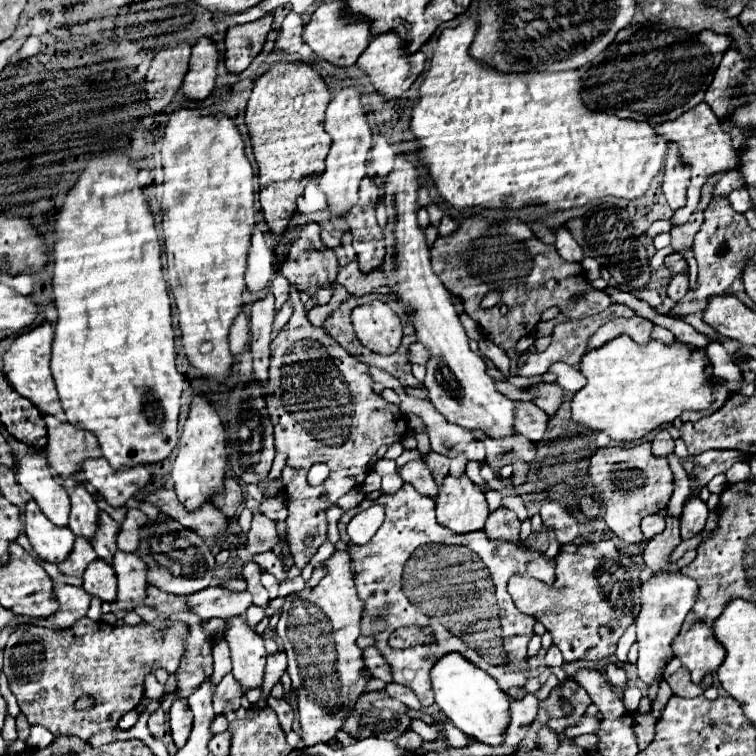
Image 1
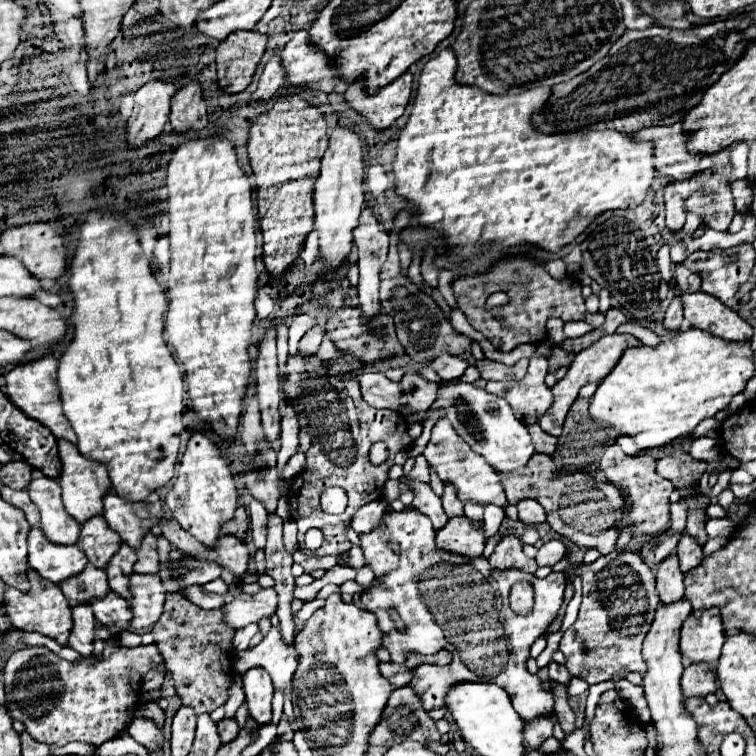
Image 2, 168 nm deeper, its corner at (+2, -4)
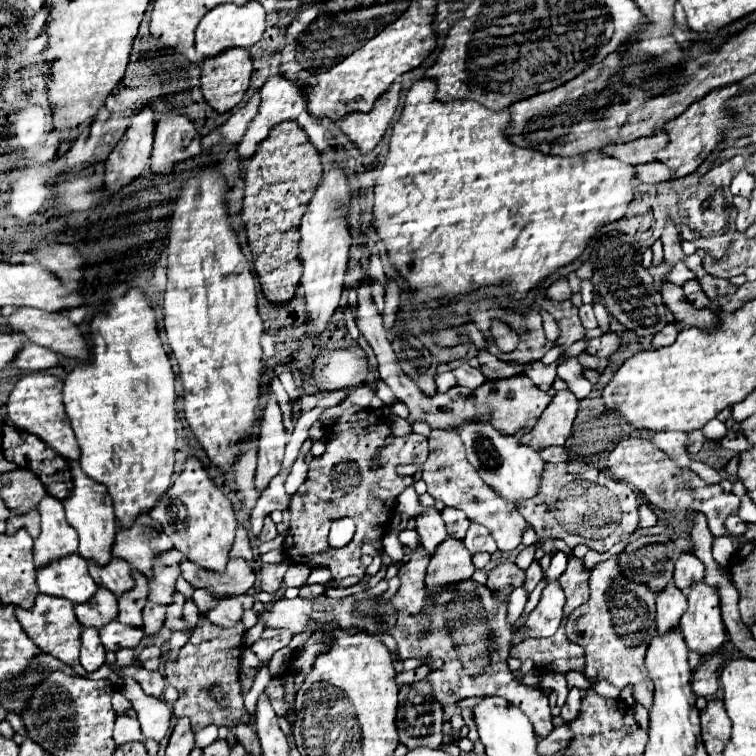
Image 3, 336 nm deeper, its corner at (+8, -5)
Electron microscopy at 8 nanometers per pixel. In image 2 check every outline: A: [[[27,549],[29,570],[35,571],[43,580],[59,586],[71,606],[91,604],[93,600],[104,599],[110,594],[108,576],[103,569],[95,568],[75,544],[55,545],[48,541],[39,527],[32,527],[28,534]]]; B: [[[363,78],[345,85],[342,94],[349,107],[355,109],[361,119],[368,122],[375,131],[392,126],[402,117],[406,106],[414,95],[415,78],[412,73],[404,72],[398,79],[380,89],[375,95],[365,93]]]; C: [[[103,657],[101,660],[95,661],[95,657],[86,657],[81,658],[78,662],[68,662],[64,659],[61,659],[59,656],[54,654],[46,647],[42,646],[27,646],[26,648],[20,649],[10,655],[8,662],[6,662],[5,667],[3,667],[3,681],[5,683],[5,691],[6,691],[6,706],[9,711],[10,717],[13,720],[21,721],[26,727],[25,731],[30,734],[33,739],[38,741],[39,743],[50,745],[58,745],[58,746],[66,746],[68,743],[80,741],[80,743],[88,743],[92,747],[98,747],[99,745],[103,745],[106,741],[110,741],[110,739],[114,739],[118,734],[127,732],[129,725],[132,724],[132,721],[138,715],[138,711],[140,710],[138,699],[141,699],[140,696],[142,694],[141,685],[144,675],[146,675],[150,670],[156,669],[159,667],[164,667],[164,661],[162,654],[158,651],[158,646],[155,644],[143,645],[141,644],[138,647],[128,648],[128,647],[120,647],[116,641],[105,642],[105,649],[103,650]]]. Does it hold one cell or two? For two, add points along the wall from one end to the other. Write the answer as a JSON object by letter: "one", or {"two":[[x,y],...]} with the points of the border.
{"A":{"two":[[89,562],[79,575],[63,582],[59,586]]},"B":"one","C":"one"}

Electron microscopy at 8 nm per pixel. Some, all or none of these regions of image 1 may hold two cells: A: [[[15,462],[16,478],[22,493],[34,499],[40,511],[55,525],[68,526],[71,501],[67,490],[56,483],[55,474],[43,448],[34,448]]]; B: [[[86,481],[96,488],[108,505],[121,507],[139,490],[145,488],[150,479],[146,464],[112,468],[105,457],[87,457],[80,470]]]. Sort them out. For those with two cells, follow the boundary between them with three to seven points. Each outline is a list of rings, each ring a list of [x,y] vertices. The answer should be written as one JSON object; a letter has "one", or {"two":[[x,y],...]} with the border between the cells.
{"A":"one","B":"one"}

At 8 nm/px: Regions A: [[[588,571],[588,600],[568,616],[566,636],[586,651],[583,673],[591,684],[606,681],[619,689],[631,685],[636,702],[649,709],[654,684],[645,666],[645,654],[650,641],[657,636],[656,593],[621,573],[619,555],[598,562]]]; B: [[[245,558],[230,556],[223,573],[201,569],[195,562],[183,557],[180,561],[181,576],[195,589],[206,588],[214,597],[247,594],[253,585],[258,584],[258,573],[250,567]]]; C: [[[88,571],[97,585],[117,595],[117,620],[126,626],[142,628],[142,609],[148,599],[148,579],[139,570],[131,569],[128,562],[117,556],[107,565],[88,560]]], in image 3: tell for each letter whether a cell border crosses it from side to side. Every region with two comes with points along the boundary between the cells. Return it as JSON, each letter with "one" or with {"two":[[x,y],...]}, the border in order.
{"A":"one","B":"one","C":{"two":[[131,569],[130,575],[133,585],[118,596]]}}

